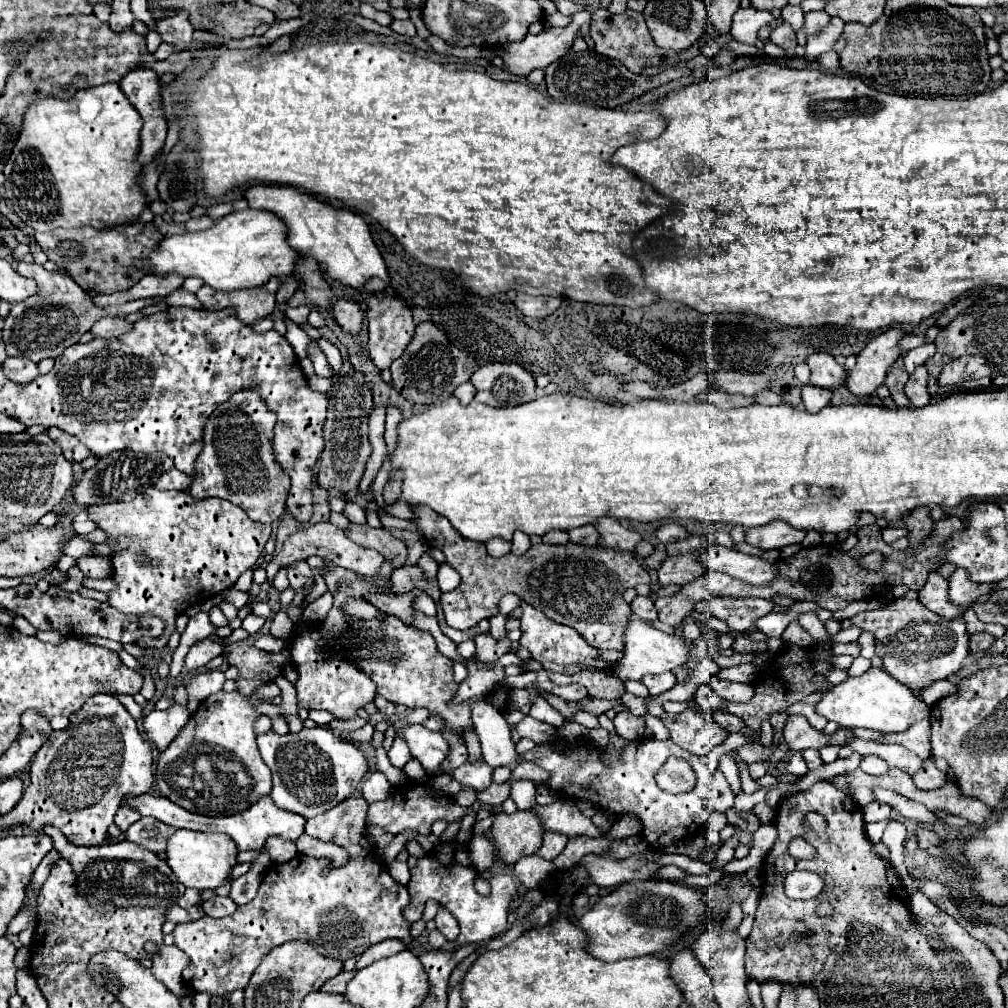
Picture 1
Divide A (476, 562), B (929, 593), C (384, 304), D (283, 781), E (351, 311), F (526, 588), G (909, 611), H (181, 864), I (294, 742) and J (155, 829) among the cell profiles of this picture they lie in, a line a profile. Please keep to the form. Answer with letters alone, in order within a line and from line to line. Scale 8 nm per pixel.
A F
B
C
D I
E
G
H
J

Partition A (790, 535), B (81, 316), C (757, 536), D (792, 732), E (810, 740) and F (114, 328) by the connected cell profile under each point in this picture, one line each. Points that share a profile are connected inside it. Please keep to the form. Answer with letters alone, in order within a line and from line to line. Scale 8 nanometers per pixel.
A C
B
D E
F

